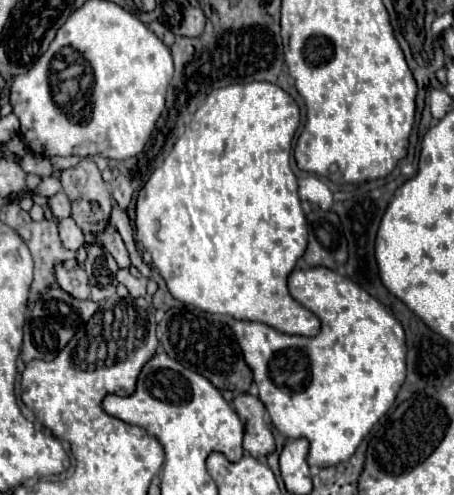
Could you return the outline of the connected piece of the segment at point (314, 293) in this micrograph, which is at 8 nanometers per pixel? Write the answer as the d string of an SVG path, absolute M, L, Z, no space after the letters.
M295 269L287 279L287 287L295 301L319 317L321 331L317 335L287 335L269 325L246 320L231 319L227 325L237 337L245 363L253 371L259 399L263 401L277 431L291 439L309 439L309 465L337 465L355 453L361 439L393 405L399 387L405 381L405 333L401 323L375 297L333 269Z

